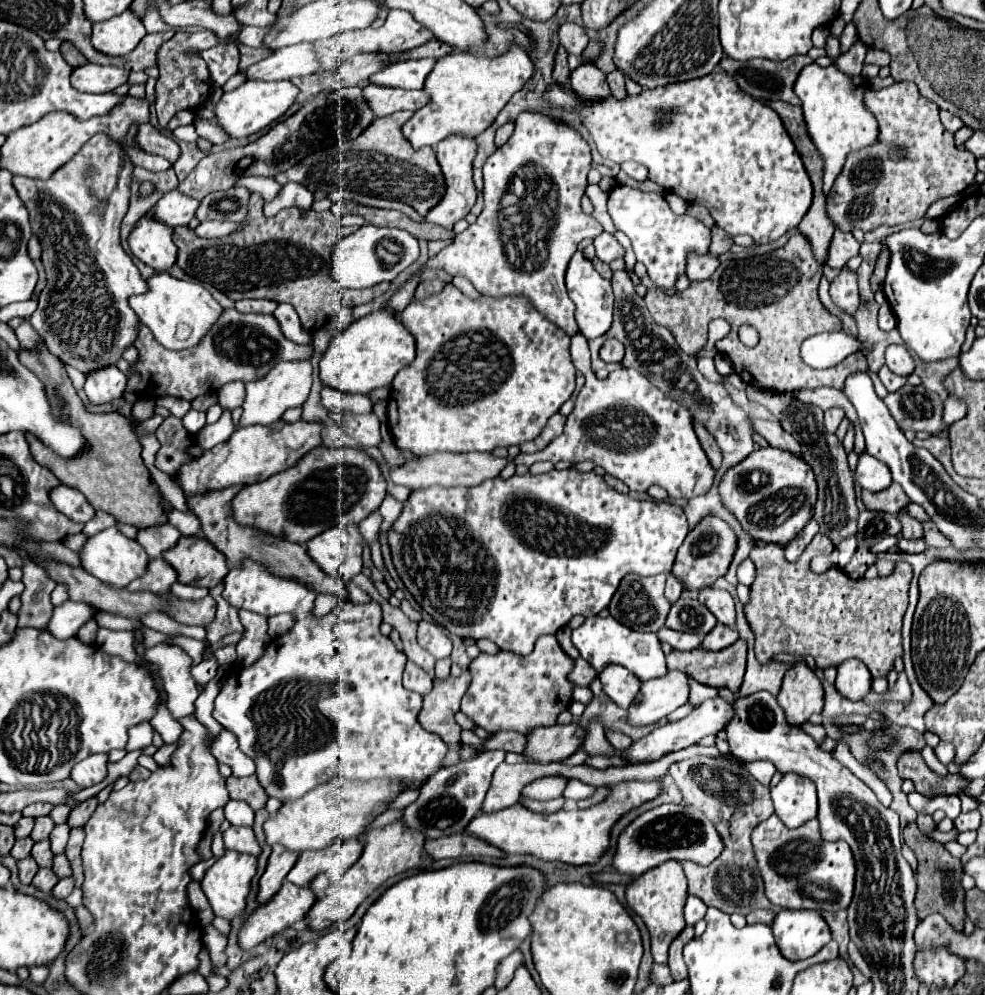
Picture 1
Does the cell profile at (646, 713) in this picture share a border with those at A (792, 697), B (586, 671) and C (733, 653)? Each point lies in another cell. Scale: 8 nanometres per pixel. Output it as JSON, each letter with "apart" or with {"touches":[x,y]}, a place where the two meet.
{"A":"apart","B":"apart","C":{"touches":[678,670]}}

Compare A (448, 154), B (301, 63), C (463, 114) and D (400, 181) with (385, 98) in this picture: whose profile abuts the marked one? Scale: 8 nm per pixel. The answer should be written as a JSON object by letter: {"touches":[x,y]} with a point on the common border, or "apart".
{"A":"apart","B":"apart","C":{"touches":[426,102]},"D":{"touches":[394,112]}}

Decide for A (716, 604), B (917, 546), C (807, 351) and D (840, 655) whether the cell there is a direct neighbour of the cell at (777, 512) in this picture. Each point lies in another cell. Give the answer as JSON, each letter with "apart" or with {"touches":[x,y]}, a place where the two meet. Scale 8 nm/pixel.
{"A":"apart","B":"apart","C":"apart","D":{"touches":[770,543]}}

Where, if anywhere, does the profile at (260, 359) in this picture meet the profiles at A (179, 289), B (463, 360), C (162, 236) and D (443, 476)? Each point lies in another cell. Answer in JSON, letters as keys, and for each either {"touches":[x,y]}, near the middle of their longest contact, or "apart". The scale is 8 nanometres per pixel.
{"A":{"touches":[179,349]},"B":"apart","C":"apart","D":"apart"}

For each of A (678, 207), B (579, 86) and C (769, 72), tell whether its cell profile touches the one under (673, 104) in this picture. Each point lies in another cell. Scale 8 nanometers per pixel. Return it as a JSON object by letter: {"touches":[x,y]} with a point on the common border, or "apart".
{"A":{"touches":[679,196]},"B":{"touches":[585,97]},"C":{"touches":[738,84]}}

